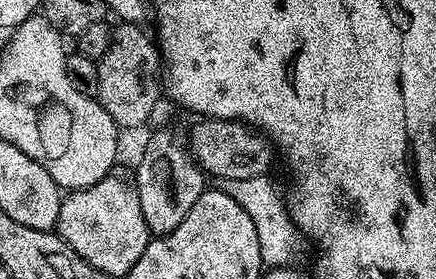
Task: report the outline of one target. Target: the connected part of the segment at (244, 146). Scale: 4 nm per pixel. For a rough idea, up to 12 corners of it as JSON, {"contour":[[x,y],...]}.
{"contour":[[238,119],[197,121],[187,150],[206,176],[264,175],[275,148]]}

